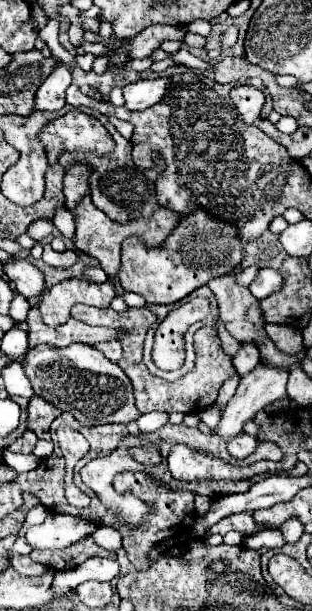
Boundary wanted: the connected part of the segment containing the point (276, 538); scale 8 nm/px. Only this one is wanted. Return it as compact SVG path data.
M266 529L244 539L244 546L254 550L280 548L285 544L282 533L278 529Z

